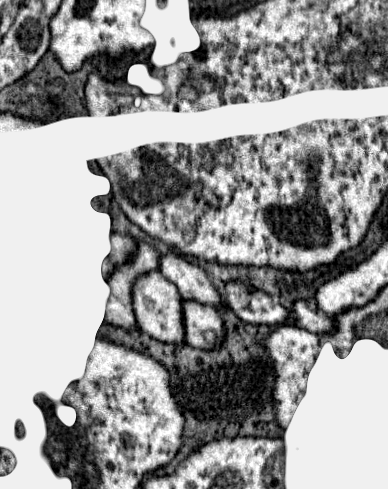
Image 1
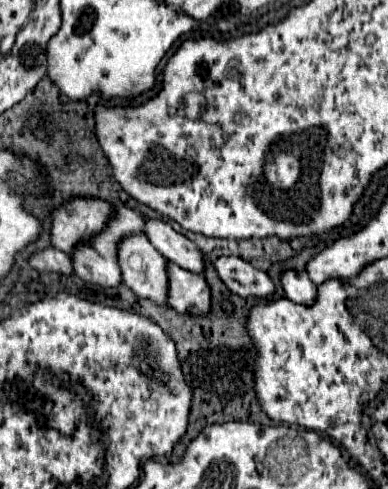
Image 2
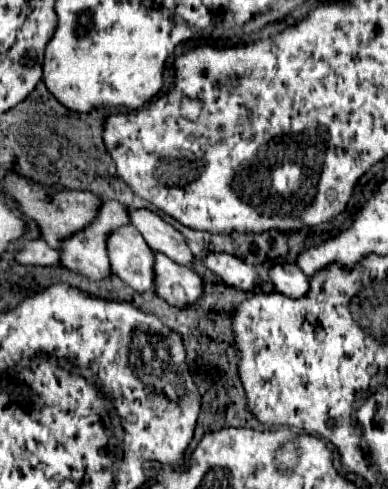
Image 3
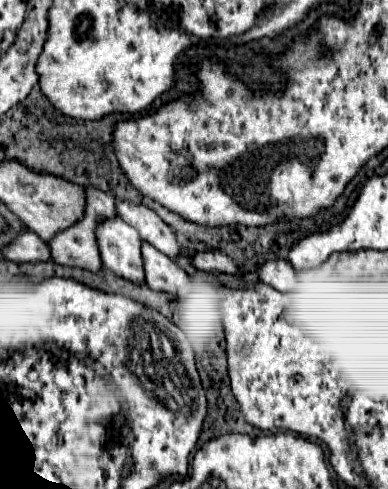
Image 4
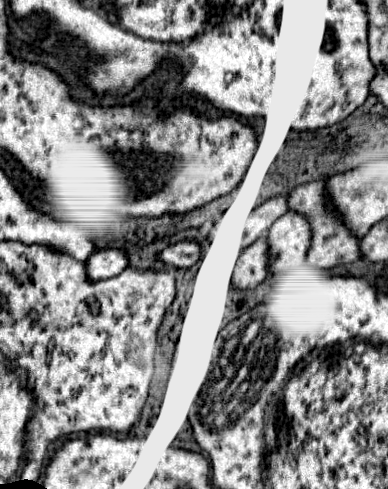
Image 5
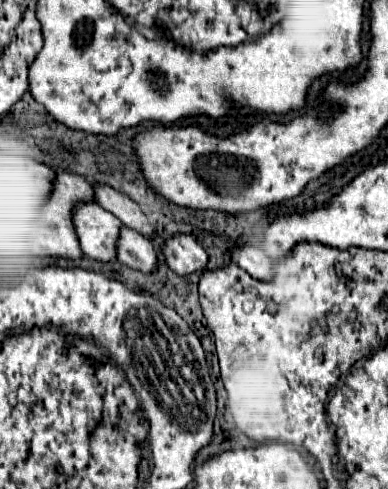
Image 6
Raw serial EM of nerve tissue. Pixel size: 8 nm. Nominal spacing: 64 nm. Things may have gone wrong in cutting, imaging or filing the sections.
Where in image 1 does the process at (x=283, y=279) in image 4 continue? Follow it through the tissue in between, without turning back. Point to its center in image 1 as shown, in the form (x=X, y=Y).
(x=308, y=315)

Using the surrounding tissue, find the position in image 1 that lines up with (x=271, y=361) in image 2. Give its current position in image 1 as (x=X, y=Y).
(x=273, y=381)

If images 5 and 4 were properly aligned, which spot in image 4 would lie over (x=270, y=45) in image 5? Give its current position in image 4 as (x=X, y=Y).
(x=101, y=50)

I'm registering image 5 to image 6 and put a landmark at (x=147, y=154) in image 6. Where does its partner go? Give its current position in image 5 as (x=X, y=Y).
(x=233, y=152)

